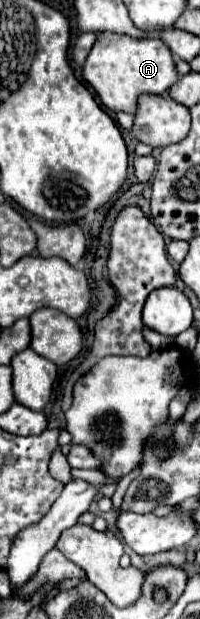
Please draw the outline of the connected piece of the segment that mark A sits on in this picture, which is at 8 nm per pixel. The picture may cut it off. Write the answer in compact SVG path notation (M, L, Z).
M119 33L97 35L97 43L85 61L83 77L97 91L101 103L109 111L125 113L137 111L137 99L141 95L163 95L179 79L173 53L159 37L135 39Z

